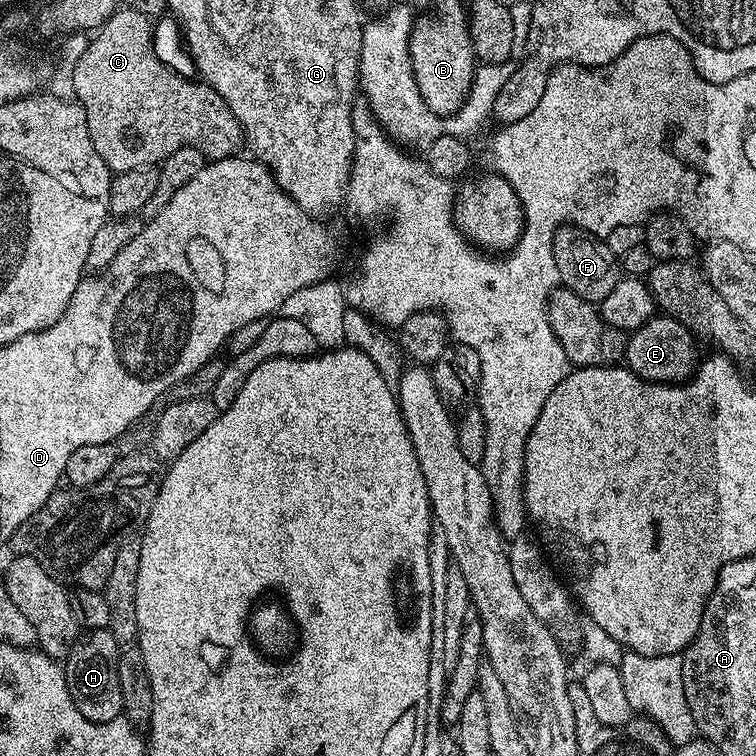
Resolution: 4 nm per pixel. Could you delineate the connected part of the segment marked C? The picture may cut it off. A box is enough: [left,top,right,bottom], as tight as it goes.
[74,7,246,174]

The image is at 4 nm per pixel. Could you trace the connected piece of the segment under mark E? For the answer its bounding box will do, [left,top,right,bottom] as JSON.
[623,314,698,384]

